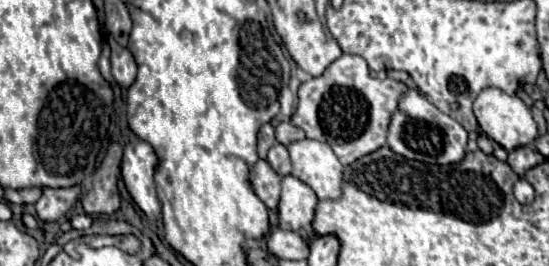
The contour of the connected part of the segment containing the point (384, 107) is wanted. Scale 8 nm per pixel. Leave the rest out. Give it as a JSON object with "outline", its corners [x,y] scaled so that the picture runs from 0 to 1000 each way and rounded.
{"outline":[[[621,207],[588,282],[545,320],[545,387],[541,417],[530,432],[530,462],[548,477],[563,523],[596,538],[625,620],[639,620],[661,583],[705,545],[705,477],[723,417],[727,372],[741,342],[745,327],[738,312],[712,289],[676,289],[665,222],[654,207]]]}

